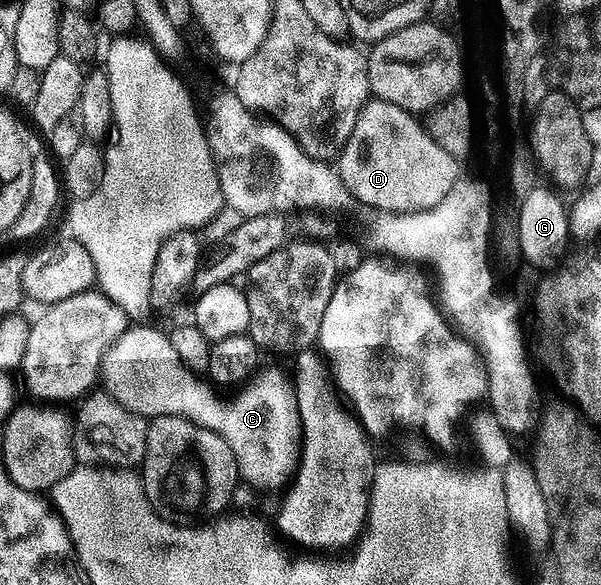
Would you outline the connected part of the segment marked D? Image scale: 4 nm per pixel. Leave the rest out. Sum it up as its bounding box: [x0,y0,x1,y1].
[335,98,459,212]

